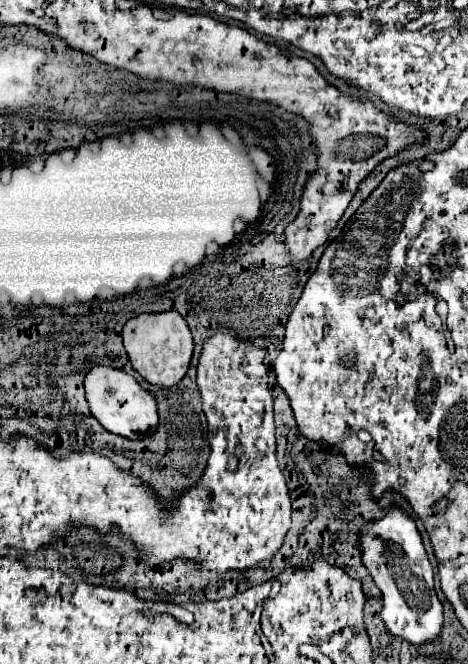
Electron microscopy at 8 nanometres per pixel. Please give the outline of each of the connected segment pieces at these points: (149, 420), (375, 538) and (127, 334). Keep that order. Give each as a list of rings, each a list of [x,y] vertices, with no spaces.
[[[95,365],[91,367],[91,371],[87,371],[83,387],[85,387],[85,399],[91,407],[91,415],[107,431],[121,435],[121,437],[129,437],[129,439],[155,431],[157,419],[159,419],[155,399],[125,371],[115,369],[115,367]]]
[[[391,503],[381,519],[363,523],[359,529],[359,549],[363,565],[381,589],[381,617],[387,629],[413,645],[435,641],[443,625],[443,605],[437,601],[437,593],[433,589],[433,565],[427,559],[415,521],[399,505]]]
[[[177,311],[141,313],[129,319],[123,327],[123,345],[133,369],[153,385],[177,385],[189,369],[193,355],[193,339],[185,319]]]

